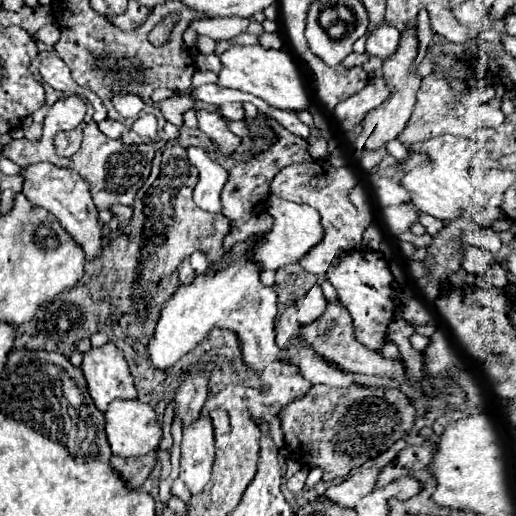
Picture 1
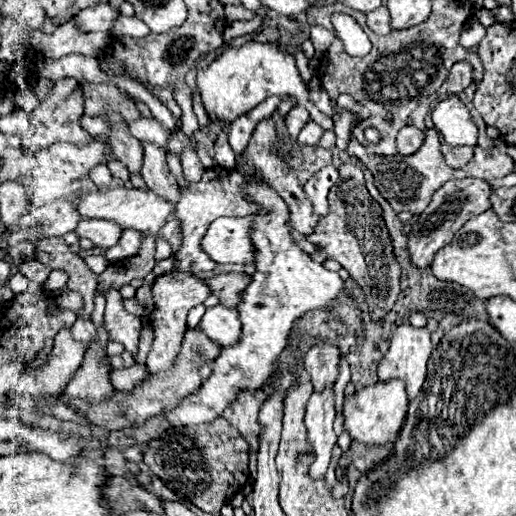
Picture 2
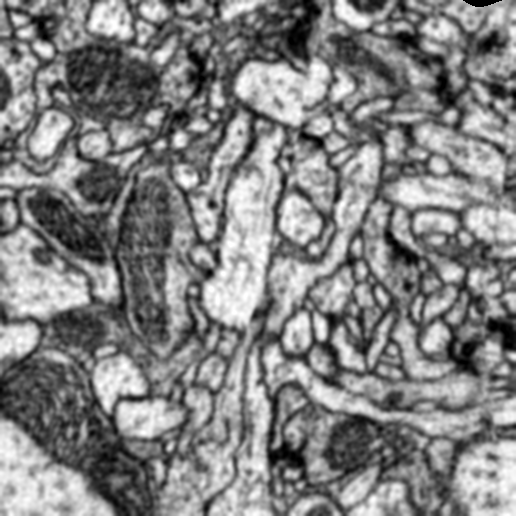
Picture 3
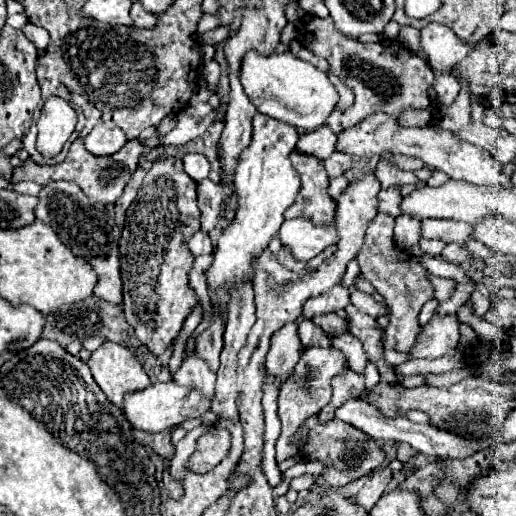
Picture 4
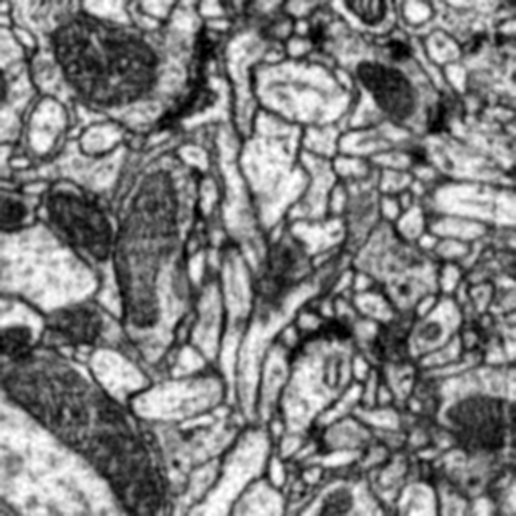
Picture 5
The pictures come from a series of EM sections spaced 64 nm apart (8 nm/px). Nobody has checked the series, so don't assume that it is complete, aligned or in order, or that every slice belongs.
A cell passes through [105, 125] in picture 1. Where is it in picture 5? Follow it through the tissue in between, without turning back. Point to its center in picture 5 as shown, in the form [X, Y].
[101, 139]

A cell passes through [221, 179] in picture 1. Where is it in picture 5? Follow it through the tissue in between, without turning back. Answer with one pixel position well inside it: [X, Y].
[195, 156]

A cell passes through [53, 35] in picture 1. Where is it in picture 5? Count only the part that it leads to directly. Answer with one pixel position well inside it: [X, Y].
[22, 36]

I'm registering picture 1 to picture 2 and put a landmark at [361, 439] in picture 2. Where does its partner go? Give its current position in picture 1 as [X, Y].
[151, 448]

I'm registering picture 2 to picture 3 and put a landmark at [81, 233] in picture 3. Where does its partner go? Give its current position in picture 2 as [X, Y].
[426, 223]

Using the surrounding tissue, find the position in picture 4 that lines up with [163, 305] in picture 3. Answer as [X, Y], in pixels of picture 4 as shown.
[158, 287]

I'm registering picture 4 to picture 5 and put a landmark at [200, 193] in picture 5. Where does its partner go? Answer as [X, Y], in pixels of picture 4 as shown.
[200, 203]

